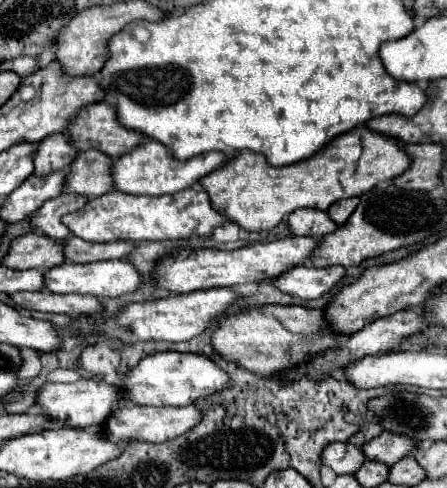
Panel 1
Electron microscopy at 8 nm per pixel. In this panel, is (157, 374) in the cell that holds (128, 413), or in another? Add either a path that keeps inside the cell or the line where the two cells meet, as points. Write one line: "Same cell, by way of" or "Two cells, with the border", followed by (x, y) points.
Two cells, with the border (124, 402), (157, 407), (186, 407), (190, 404), (197, 403)

